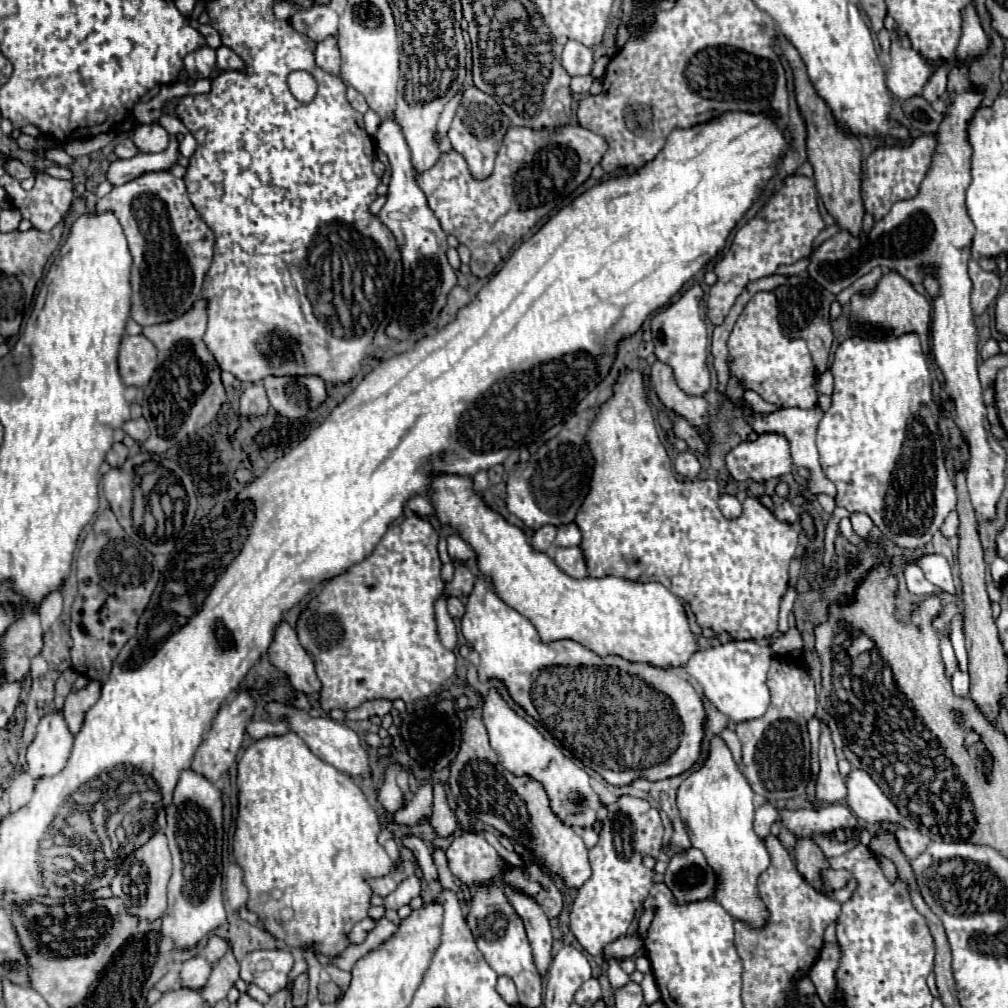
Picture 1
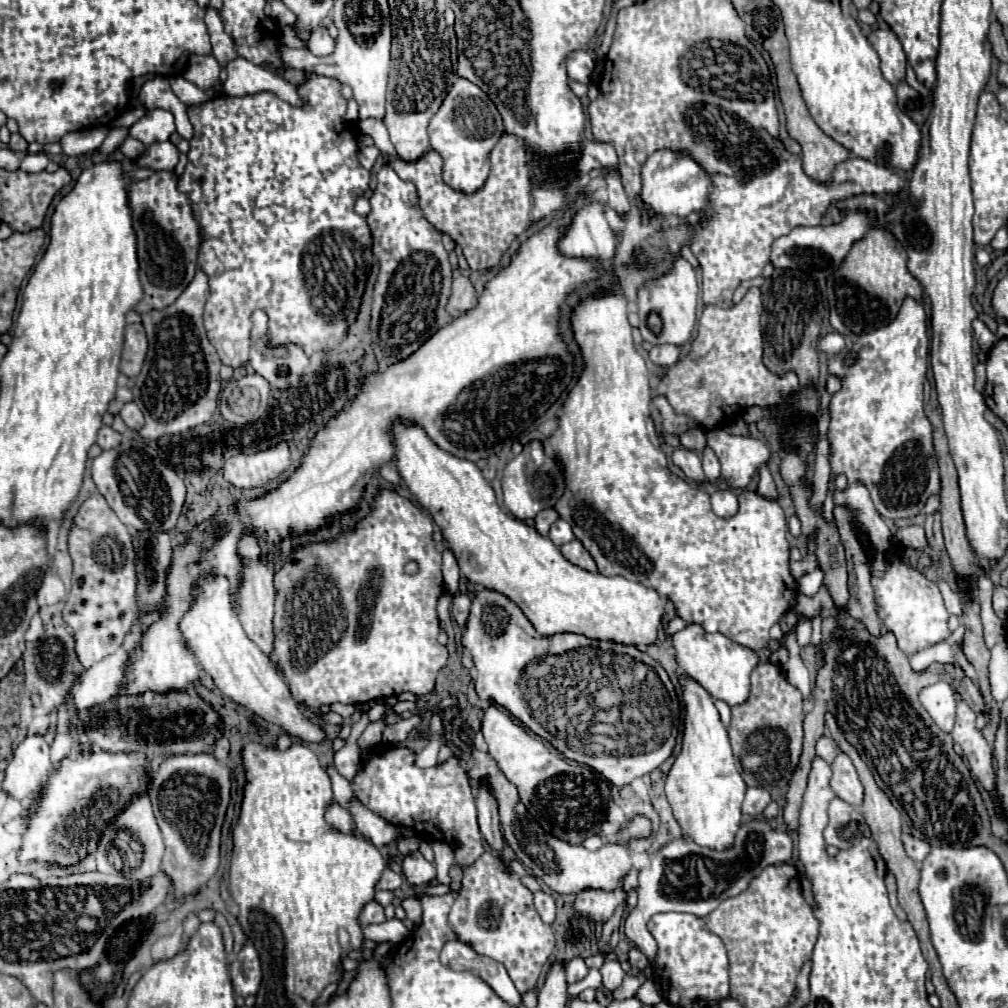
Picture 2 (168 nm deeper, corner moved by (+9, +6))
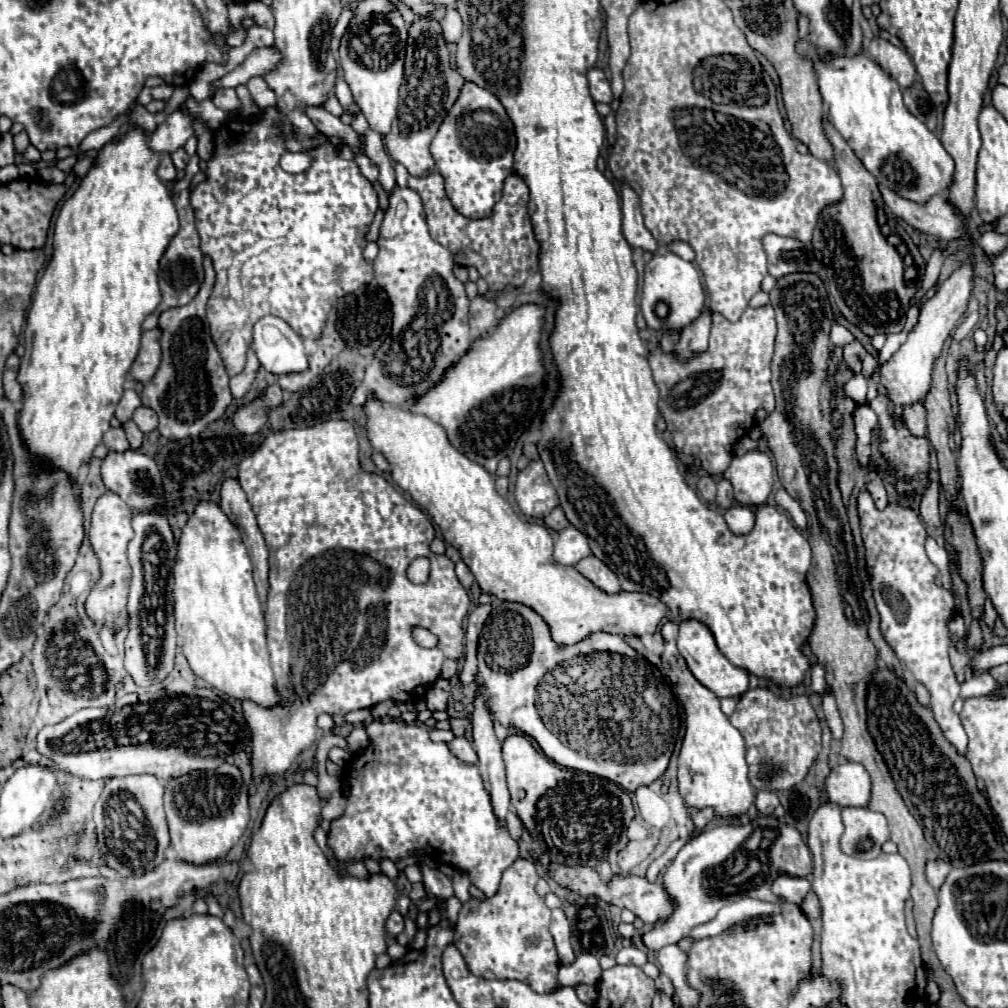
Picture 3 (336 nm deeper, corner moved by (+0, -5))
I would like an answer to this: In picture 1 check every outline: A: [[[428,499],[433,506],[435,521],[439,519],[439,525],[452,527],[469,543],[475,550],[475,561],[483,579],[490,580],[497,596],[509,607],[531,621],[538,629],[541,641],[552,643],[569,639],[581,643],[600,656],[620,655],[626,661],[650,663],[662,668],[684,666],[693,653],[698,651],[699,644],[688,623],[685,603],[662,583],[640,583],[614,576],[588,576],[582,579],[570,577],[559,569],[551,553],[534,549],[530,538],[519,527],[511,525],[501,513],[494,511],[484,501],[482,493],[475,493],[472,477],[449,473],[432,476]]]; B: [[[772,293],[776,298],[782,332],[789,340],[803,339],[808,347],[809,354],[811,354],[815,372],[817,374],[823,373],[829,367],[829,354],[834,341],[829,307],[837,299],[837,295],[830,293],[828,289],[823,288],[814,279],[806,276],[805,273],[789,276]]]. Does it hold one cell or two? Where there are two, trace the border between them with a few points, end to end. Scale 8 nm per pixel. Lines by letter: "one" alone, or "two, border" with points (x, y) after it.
A: one
B: one

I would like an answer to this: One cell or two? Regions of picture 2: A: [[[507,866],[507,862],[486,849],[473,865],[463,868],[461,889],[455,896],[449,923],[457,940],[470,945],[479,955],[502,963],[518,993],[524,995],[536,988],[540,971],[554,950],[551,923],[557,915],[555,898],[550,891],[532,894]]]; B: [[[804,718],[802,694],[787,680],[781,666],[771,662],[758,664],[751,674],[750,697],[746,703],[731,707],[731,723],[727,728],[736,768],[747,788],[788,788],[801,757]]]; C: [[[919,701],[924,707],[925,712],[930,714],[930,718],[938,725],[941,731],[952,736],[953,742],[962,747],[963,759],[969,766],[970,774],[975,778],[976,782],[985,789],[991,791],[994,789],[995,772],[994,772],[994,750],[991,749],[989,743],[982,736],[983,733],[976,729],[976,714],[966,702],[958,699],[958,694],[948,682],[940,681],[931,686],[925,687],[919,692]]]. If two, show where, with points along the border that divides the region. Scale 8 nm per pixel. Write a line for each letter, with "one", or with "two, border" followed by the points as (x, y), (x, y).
A: two, border (533, 894), (532, 901), (535, 911), (546, 923), (550, 924)
B: one
C: two, border (959, 700), (956, 706), (954, 724), (949, 734)

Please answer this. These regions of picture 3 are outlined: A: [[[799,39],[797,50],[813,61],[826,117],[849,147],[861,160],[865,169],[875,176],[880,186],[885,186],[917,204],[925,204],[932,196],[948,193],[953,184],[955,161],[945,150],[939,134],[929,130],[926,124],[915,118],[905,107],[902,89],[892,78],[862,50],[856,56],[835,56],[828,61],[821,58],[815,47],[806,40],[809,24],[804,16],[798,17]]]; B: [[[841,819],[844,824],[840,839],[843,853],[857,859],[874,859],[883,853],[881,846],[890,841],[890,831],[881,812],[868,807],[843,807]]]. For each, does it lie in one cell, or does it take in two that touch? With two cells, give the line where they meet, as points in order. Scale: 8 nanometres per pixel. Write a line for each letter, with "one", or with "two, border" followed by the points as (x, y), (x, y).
A: one
B: one

